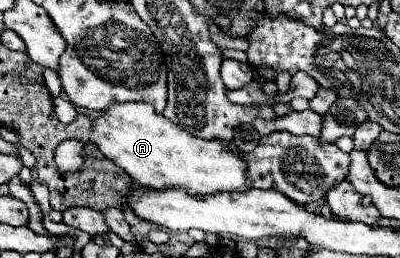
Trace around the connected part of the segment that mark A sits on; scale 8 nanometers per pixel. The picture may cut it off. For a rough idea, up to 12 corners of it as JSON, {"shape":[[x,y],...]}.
{"shape":[[111,104],[91,142],[139,186],[251,190],[219,138]]}

